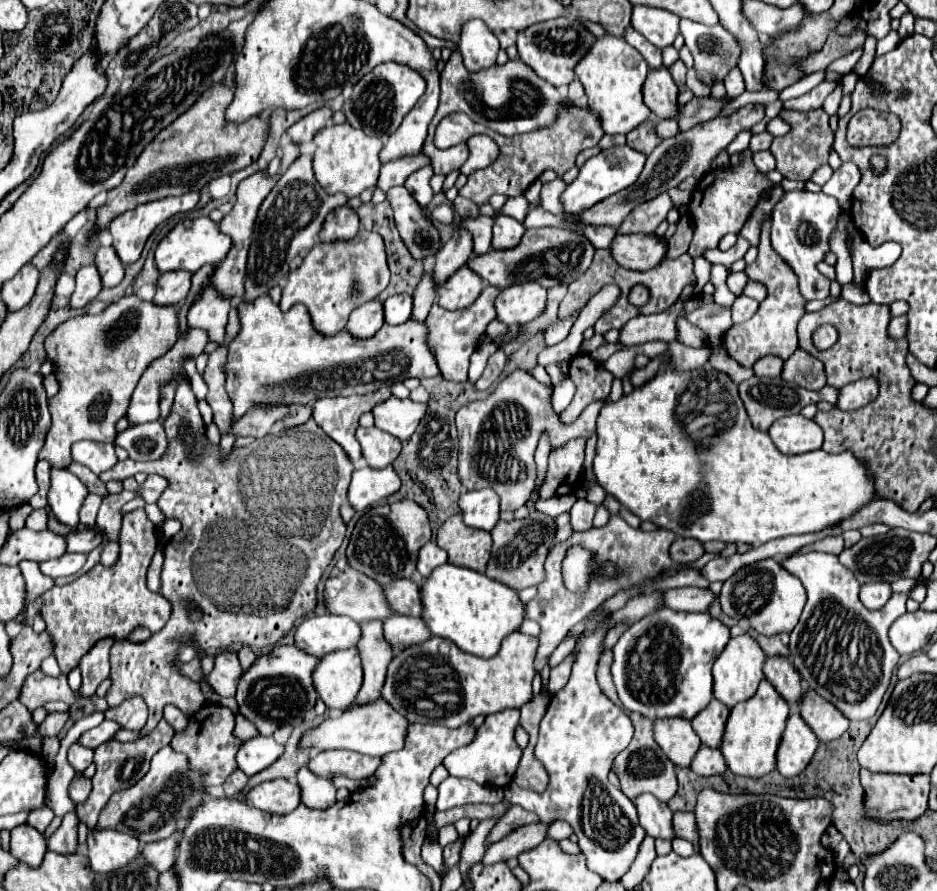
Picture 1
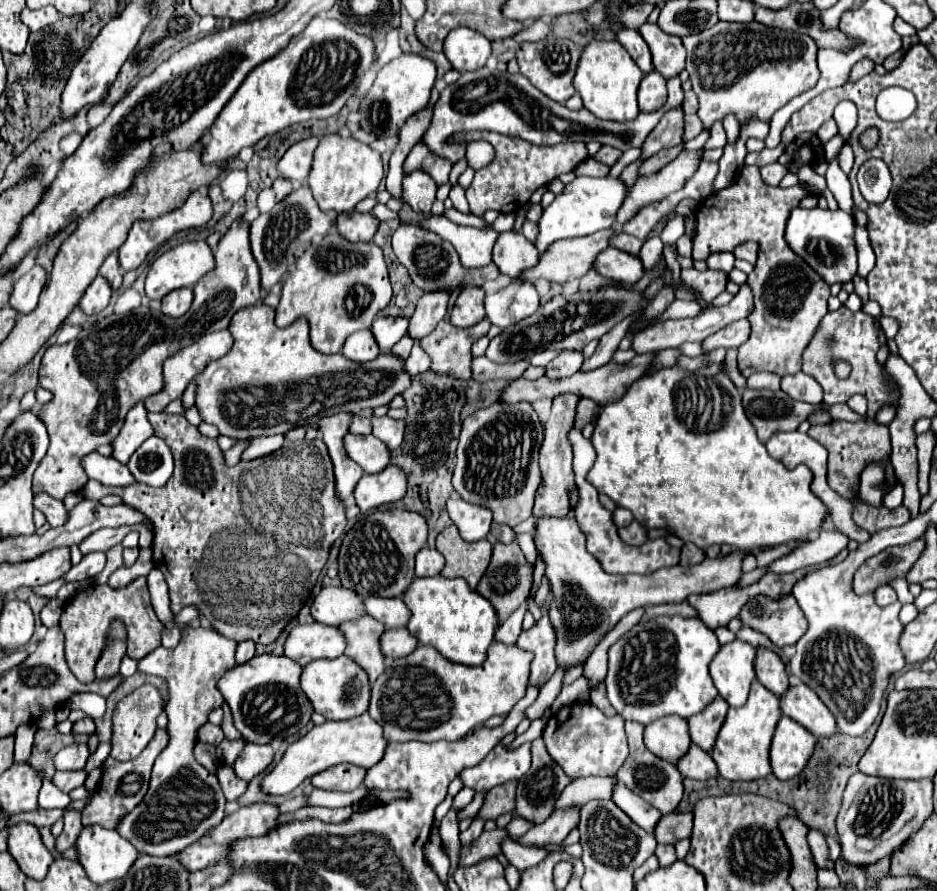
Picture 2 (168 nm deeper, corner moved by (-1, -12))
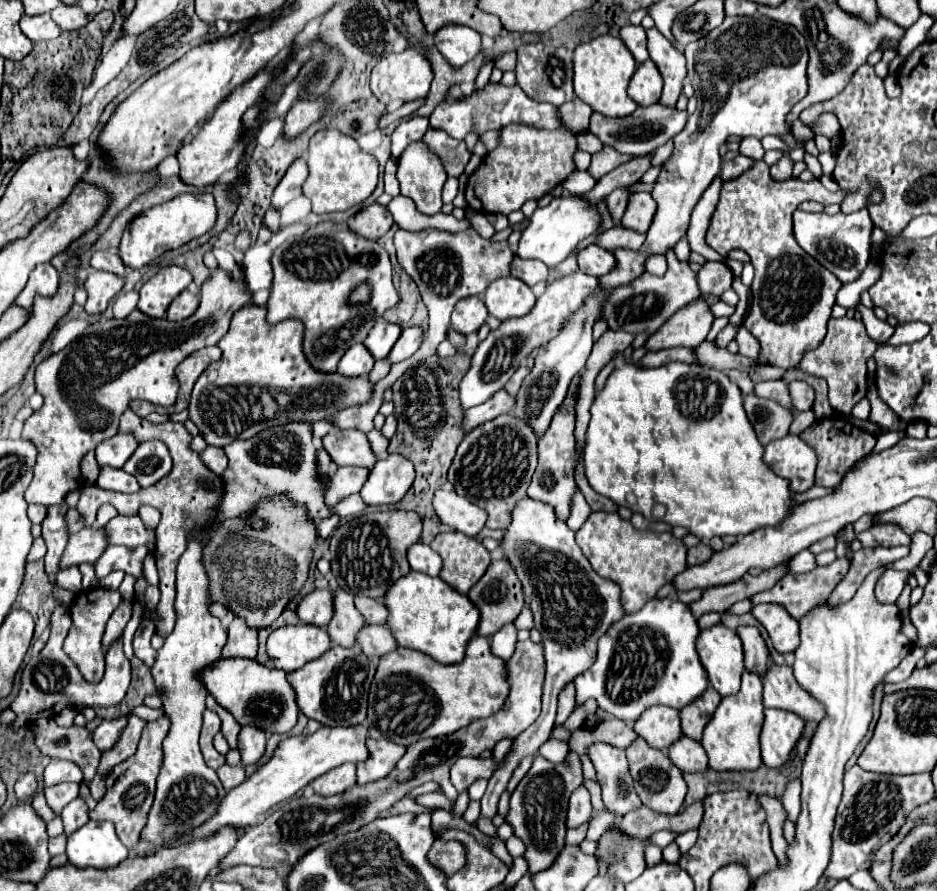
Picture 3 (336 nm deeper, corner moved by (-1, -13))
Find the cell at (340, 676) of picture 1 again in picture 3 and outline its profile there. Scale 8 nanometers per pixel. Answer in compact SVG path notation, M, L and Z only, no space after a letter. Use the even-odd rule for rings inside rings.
M333 644L317 660L311 660L299 670L287 674L287 680L307 718L317 720L323 726L355 726L367 716L367 696L373 676L375 666L359 648L341 648Z

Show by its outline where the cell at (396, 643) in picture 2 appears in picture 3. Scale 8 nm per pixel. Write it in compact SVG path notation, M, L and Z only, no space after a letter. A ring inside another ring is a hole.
M365 624L361 628L361 632L357 634L357 644L367 658L383 656L397 648L397 642L393 640L387 626L371 626L371 624Z

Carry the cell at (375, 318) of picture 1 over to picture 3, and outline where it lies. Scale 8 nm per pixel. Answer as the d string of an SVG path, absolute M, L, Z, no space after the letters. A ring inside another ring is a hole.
M353 344L341 358L337 372L345 378L357 378L357 376L367 376L373 368L373 356L363 344Z

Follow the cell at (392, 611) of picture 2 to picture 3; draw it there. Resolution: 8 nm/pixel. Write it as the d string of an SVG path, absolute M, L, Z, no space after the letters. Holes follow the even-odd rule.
M357 596L355 598L355 608L361 612L361 616L365 618L367 624L385 624L387 608L379 600Z

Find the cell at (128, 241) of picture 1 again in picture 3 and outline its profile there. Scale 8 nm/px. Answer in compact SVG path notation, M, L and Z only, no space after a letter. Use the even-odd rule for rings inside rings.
M205 192L181 194L169 202L163 202L147 212L143 212L141 216L137 216L127 226L127 230L121 238L119 256L125 262L125 266L129 266L129 268L143 268L145 264L157 260L167 250L175 250L175 248L203 236L205 232L209 232L215 224L215 218L217 218L217 208L215 208L213 194L205 194Z

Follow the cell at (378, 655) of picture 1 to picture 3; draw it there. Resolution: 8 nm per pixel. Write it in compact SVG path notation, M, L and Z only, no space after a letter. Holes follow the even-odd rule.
M337 588L337 590L333 590L333 604L335 604L335 608L333 608L335 614L327 626L331 640L345 648L357 646L355 636L365 622L353 604L353 596L349 596L345 590Z

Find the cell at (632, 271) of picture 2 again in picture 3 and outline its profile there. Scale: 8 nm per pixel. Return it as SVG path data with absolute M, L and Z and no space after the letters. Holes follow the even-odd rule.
M591 244L577 252L577 264L581 272L599 278L605 272L611 272L611 268L615 268L615 256L611 252L605 252L601 246Z

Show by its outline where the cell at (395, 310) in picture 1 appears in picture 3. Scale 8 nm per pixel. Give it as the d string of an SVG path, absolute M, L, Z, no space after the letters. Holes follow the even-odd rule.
M379 318L363 344L375 360L381 360L391 352L399 334L401 334L401 328L397 324L391 324L391 322L385 322L383 318Z

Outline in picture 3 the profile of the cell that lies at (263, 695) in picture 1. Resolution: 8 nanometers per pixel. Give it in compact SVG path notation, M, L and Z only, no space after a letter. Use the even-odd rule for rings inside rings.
M221 658L217 664L203 668L199 680L203 682L205 690L235 716L239 724L251 724L267 732L289 732L297 722L299 706L295 702L295 692L287 682L287 674L277 668L269 670L257 660Z

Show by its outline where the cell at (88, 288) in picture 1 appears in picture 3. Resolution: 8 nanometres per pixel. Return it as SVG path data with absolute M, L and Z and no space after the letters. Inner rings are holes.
M91 272L85 282L85 290L89 294L89 300L85 304L85 312L87 314L103 314L107 304L111 302L111 298L121 292L123 284L125 284L125 278L121 278L117 274Z

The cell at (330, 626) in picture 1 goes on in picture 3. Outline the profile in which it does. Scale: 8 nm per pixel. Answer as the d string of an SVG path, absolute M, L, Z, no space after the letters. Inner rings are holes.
M311 624L281 626L271 632L267 638L267 654L273 660L275 668L293 672L325 654L331 648L331 640L325 628Z

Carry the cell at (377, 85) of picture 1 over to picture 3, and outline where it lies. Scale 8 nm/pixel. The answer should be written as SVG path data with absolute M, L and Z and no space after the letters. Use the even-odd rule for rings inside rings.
M407 48L401 54L389 54L377 62L371 74L371 90L383 104L411 102L411 100L427 96L431 80L433 80L433 70L429 60L415 48Z

